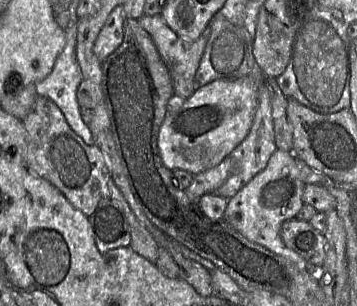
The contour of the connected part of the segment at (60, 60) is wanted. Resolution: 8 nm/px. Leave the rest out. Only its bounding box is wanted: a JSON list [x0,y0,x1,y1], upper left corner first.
[35,20,95,145]

